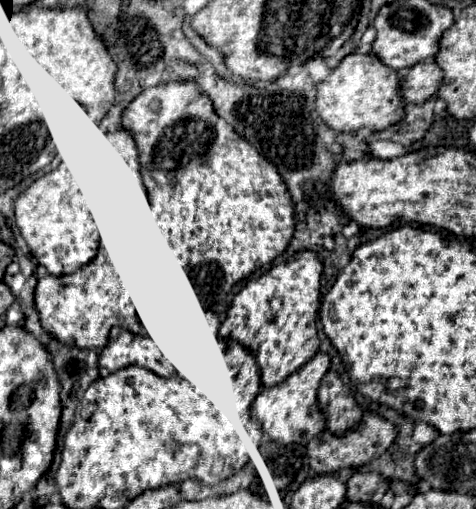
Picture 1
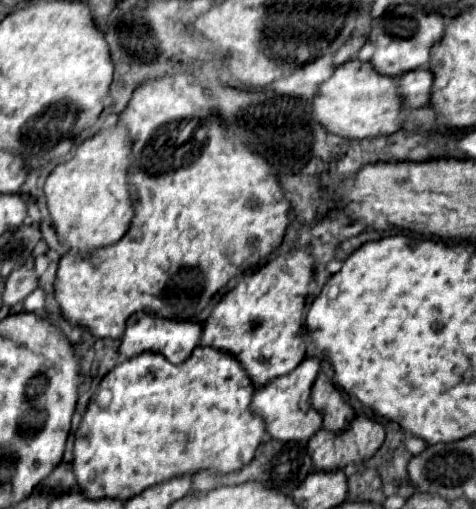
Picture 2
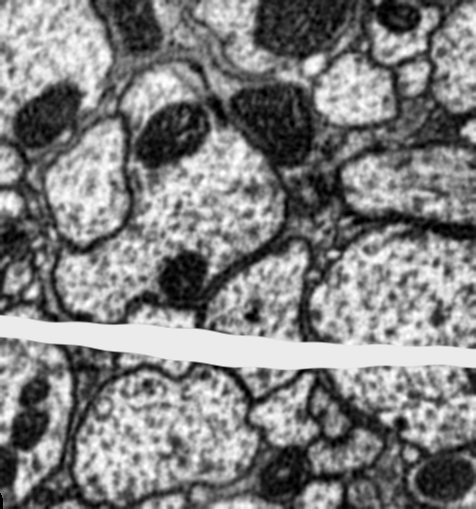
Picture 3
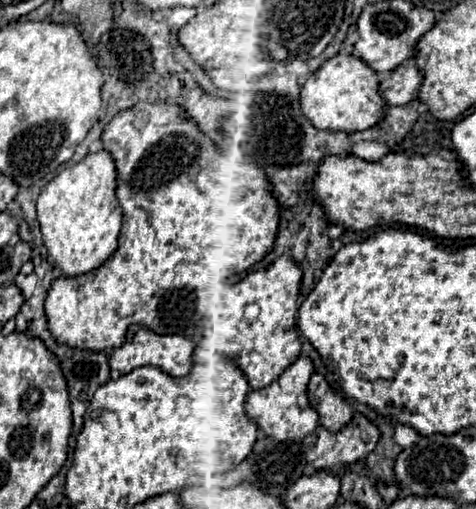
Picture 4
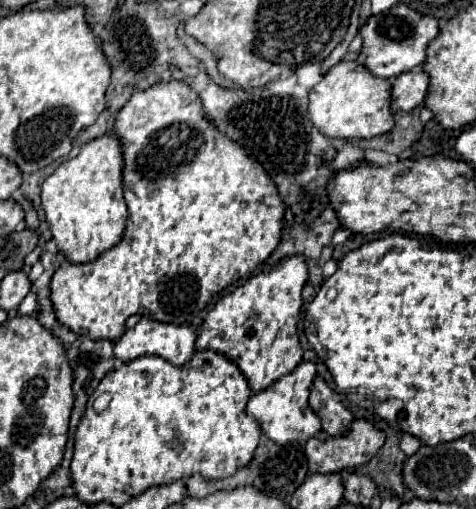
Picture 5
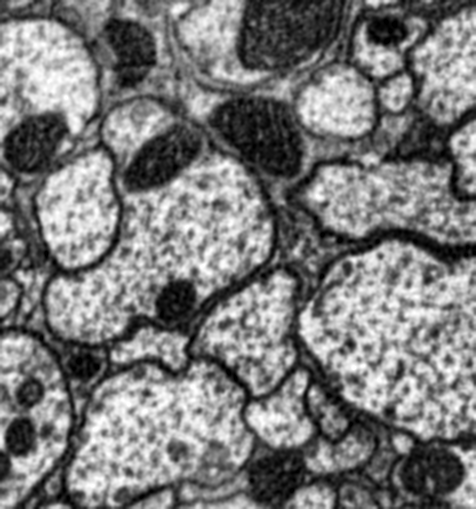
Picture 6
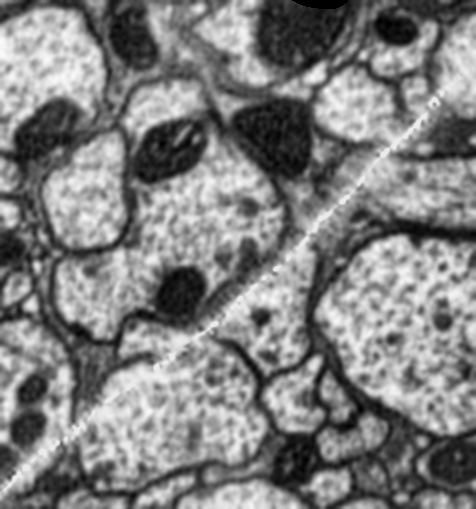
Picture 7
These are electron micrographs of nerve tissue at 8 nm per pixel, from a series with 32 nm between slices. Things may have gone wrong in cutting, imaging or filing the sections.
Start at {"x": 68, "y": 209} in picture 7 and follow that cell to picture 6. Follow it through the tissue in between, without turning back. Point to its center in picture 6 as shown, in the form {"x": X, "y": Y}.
{"x": 79, "y": 215}

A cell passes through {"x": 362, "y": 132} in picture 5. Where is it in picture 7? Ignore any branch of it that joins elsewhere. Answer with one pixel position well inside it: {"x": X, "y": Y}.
{"x": 354, "y": 107}

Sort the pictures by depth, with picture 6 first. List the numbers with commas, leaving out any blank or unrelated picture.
6, 4, 1, 5, 3, 2, 7

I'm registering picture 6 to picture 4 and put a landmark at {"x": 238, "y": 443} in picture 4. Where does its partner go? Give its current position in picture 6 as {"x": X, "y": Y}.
{"x": 238, "y": 451}

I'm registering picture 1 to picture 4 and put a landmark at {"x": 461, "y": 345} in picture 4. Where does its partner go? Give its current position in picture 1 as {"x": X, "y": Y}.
{"x": 475, "y": 344}

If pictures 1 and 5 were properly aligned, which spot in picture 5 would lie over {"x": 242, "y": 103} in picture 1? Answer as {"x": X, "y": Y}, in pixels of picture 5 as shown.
{"x": 231, "y": 109}

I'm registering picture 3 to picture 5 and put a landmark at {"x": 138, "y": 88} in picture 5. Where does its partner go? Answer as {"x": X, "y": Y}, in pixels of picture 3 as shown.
{"x": 139, "y": 70}

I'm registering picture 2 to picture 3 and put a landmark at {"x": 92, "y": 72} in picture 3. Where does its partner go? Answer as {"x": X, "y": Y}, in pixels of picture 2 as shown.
{"x": 90, "y": 90}

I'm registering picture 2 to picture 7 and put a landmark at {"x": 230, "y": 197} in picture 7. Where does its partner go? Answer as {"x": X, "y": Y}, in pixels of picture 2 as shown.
{"x": 235, "y": 192}

